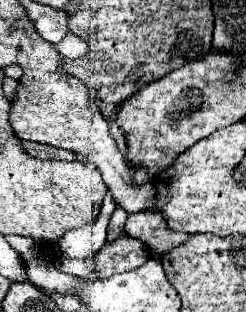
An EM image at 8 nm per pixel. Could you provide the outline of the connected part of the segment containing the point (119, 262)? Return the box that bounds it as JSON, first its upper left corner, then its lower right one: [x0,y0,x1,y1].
[94,233,150,279]

